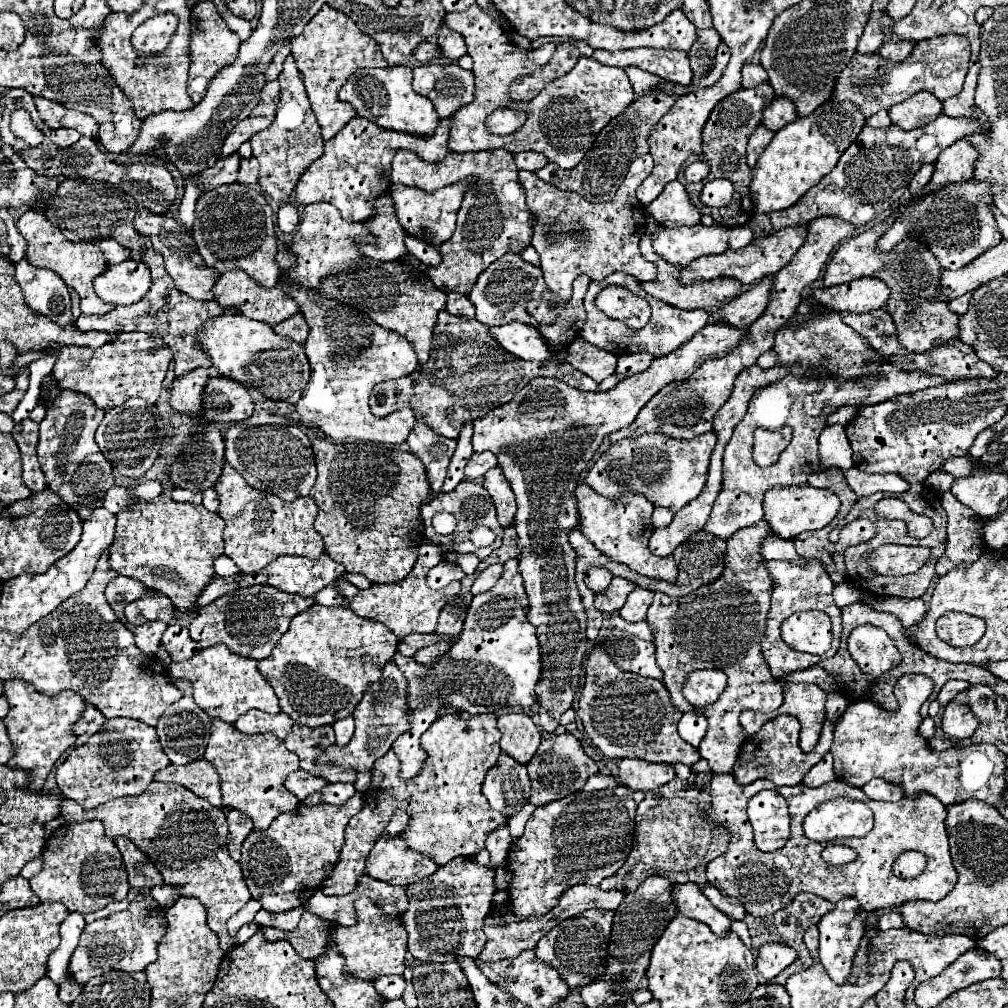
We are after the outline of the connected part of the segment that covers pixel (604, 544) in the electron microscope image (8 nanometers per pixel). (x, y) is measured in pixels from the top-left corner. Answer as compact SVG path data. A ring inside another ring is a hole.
M580 482L574 490L574 498L578 504L578 516L580 516L580 532L608 558L622 562L636 570L638 574L660 578L666 582L674 582L678 568L674 564L674 558L656 558L648 550L648 540L654 532L652 526L652 510L654 506L640 494L624 494L620 502L612 502L608 498L598 496L588 484Z

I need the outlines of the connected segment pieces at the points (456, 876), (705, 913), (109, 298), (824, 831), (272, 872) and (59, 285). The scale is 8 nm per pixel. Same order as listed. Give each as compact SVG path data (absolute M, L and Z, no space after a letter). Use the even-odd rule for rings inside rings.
M454 858L452 862L438 866L432 878L406 886L410 906L402 916L408 932L408 950L422 962L448 962L462 956L476 958L486 942L482 932L484 916L492 908L494 870L474 862L472 858Z
M694 882L674 884L672 886L672 900L676 902L676 910L688 918L708 924L716 934L724 936L730 930L730 918L716 910L702 890Z
M140 260L108 264L106 270L96 276L92 286L104 302L134 304L150 288L150 270L148 264Z
M828 800L806 816L804 834L810 840L826 842L840 836L864 836L873 824L872 810L866 804Z
M360 792L342 806L332 806L332 804L304 806L304 804L298 804L294 810L278 814L266 830L252 832L242 844L242 858L240 858L242 874L244 874L244 880L248 884L252 898L260 900L262 908L270 910L270 912L288 912L292 908L306 904L306 900L314 894L314 890L320 888L328 866L334 866L338 862L340 848L344 846L344 830L346 830L350 818L360 812L360 808L362 808L362 794Z
M26 258L16 264L16 282L20 284L28 306L64 326L74 322L70 312L70 294L64 280L52 270L36 268Z

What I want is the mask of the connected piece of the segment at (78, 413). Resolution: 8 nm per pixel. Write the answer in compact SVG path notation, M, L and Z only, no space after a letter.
M50 374L42 380L42 402L46 406L46 418L40 422L38 460L46 474L48 488L60 494L62 500L80 514L80 520L86 520L90 518L92 510L100 506L106 490L114 484L112 466L102 456L94 440L96 428L106 410L98 410L98 406L86 394L60 390Z

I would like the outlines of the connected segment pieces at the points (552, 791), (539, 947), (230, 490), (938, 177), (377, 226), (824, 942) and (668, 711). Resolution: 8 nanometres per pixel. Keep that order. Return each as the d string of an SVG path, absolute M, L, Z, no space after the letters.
M570 732L544 734L536 754L526 764L526 768L528 768L530 782L532 782L530 804L534 804L534 806L542 806L542 804L548 804L552 800L560 800L560 798L568 796L576 790L580 790L590 776L598 774L596 762L590 756L586 756L586 752L582 750L578 738L572 736Z
M586 910L584 914L580 914L576 918L558 922L558 926L552 928L552 932L548 932L536 944L536 956L540 960L548 962L550 966L554 966L570 988L586 986L586 984L594 982L596 976L604 974L606 946L608 946L608 938L610 938L612 916L614 916L614 912L610 912L610 910Z
M228 462L224 464L224 470L214 488L220 498L218 514L226 522L224 552L234 560L242 574L258 572L284 554L318 558L324 552L322 536L314 530L314 518L318 514L318 508L310 496L296 498L294 502L284 502L274 494L260 492L248 486L242 474L234 470Z
M960 138L948 150L940 152L940 158L936 160L936 170L928 186L920 194L928 194L930 190L936 190L940 186L946 186L948 182L964 182L972 178L972 166L976 164L978 150L966 140Z
M384 192L376 198L376 214L362 224L370 230L374 242L356 242L360 254L384 262L400 260L406 254L406 246L404 246L406 232L398 224L390 192Z
M842 898L840 902L834 904L834 910L824 914L824 918L820 918L820 922L818 922L818 930L820 930L818 956L820 956L820 962L824 964L828 976L836 984L842 984L848 980L852 958L854 958L854 954L858 950L858 942L866 930L866 918L868 918L868 912L860 910L860 906L856 904L856 898Z
M600 646L586 660L586 684L580 696L578 716L586 734L606 758L640 758L666 764L680 762L686 766L700 760L698 750L682 740L676 730L682 712L672 706L664 682L618 670Z

